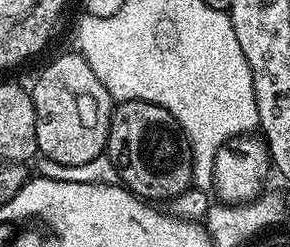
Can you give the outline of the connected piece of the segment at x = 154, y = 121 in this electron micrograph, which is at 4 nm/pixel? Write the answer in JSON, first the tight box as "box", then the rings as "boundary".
{"box":[105,99,194,201],"boundary":[[[136,99],[120,102],[111,112],[111,128],[105,153],[117,169],[119,183],[144,201],[170,201],[181,193],[192,190],[194,175],[191,142],[180,129],[179,122],[161,105]]]}

